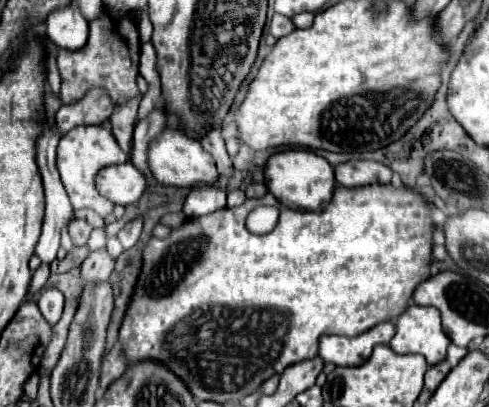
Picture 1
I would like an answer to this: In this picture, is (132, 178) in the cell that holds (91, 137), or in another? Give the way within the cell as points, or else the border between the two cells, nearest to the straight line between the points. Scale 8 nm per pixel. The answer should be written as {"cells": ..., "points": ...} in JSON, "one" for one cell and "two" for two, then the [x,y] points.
{"cells":"two","points":[[115,204],[98,191],[96,175],[102,169],[125,163],[128,159]]}

